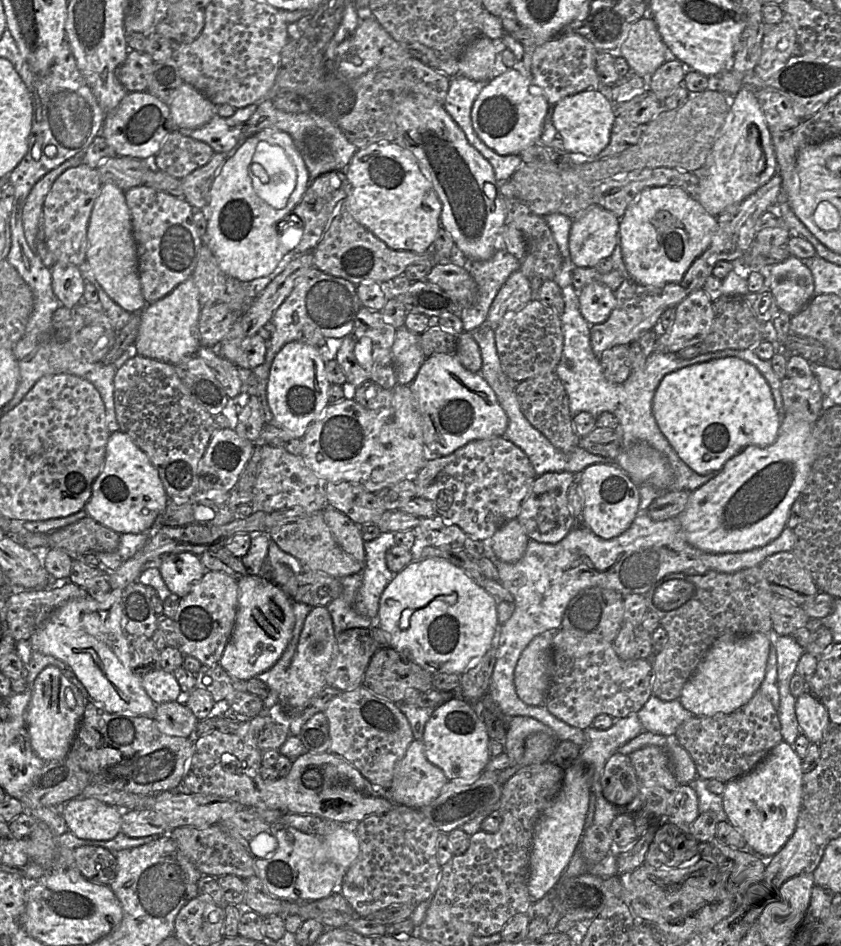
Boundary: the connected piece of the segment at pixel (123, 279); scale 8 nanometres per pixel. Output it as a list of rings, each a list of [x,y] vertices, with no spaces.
[[[103,183],[92,208],[88,231],[86,261],[96,280],[118,305],[130,313],[140,313],[147,305],[141,289],[136,241],[125,191],[114,184]]]

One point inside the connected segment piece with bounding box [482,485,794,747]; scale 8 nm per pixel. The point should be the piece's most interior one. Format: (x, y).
(542, 583)

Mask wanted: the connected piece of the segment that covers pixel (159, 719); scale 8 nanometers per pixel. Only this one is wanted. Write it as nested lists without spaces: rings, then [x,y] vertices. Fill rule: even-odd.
[[[183,702],[157,704],[152,719],[162,733],[182,738],[190,738],[199,722]]]

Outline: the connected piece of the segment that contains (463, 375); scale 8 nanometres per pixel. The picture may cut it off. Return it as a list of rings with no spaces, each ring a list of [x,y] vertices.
[[[439,353],[426,358],[409,386],[422,417],[425,445],[433,456],[450,455],[475,440],[502,437],[507,429],[508,417],[499,404],[493,389],[481,373],[467,370],[455,354]]]

